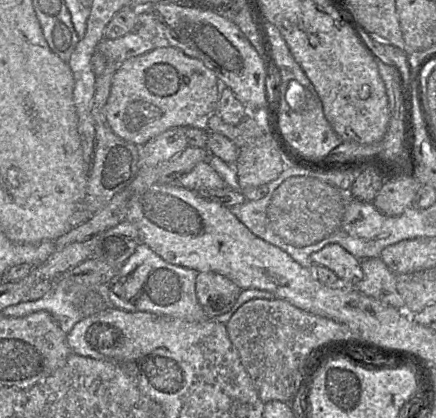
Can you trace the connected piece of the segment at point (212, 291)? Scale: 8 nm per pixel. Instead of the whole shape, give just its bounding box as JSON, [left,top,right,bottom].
[195,272,242,319]

